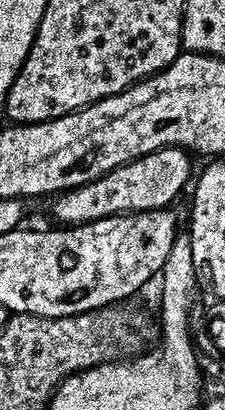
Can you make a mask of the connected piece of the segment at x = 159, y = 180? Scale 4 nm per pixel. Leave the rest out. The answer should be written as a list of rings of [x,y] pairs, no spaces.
[[[170,147],[128,161],[118,169],[104,173],[97,181],[80,185],[78,189],[68,189],[66,193],[60,194],[52,202],[53,217],[57,220],[54,222],[72,227],[123,213],[141,213],[145,209],[163,209],[172,206],[174,204],[172,201],[184,191],[185,184],[186,189],[190,184],[194,169],[189,160],[191,157],[186,150]]]

